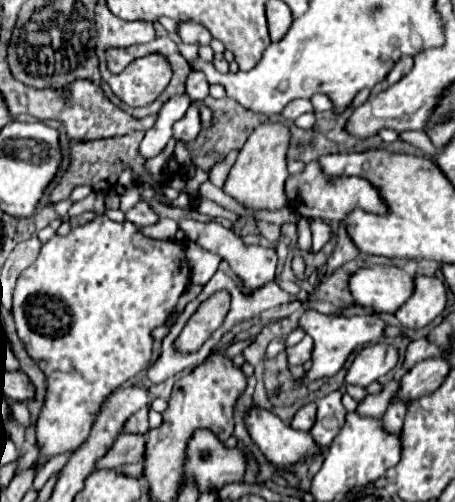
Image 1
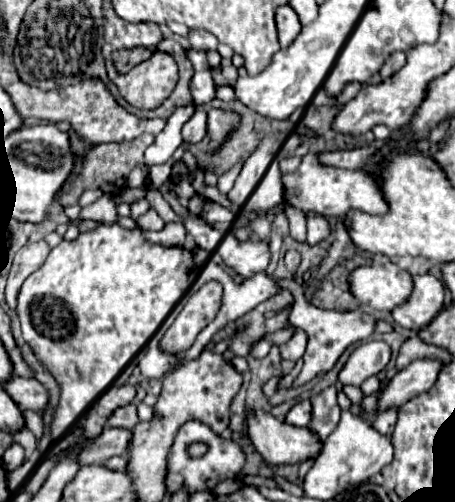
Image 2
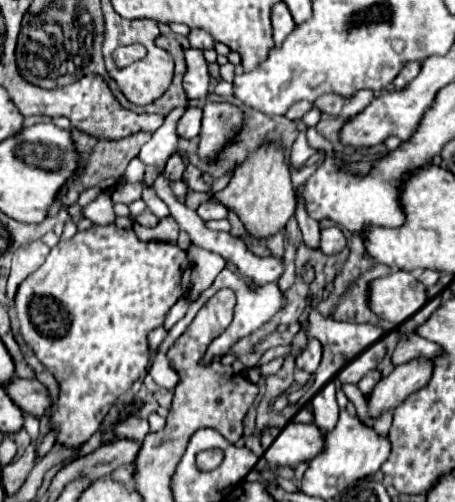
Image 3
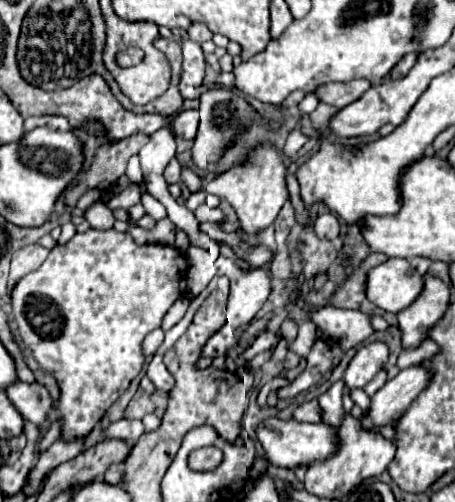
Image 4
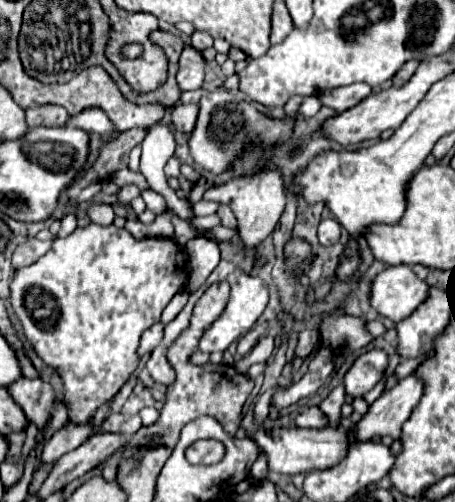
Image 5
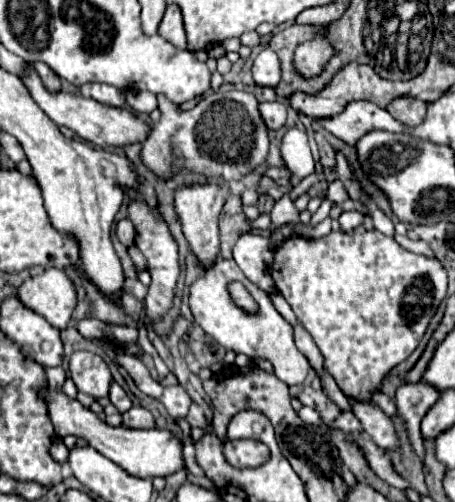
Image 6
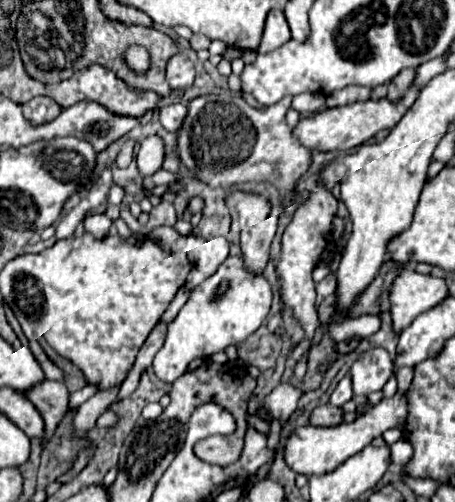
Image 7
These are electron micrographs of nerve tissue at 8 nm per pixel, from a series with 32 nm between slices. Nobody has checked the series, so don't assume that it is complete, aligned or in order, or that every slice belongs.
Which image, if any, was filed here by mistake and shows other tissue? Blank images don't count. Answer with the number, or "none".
none

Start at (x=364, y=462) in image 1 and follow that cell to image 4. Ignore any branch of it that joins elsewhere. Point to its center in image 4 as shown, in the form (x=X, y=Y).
(x=361, y=454)

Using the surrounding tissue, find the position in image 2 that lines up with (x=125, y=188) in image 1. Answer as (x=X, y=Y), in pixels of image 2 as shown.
(x=133, y=194)

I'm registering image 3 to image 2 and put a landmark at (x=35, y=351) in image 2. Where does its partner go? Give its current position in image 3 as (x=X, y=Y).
(x=33, y=351)

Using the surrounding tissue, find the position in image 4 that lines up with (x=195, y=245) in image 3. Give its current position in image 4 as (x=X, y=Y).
(x=193, y=247)

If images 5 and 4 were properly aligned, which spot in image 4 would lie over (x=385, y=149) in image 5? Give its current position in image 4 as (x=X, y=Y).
(x=384, y=143)

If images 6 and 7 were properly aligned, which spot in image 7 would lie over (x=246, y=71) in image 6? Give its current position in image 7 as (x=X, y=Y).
(x=201, y=75)

